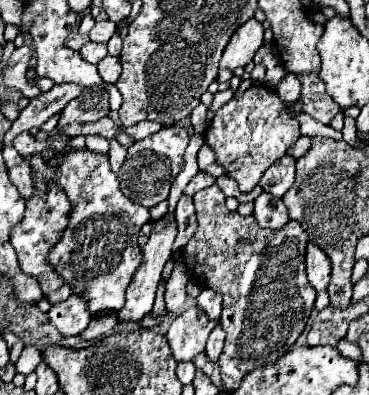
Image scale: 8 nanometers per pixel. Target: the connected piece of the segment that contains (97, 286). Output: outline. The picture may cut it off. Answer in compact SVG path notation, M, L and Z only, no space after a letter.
M72 151L62 157L58 169L46 165L40 157L32 157L32 175L38 189L46 189L44 179L54 179L72 203L70 223L60 243L50 251L50 263L56 273L88 299L90 313L120 311L124 307L124 293L134 271L140 265L142 251L138 247L138 233L150 221L150 211L144 205L124 197L118 177L112 173L108 157L92 151Z

